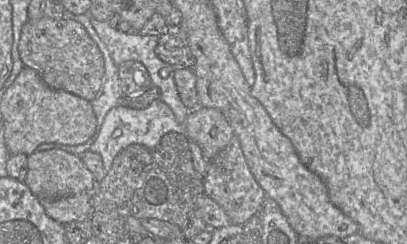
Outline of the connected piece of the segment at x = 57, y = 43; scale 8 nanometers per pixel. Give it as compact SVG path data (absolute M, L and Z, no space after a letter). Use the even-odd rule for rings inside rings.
M42 17L28 20L18 44L20 58L55 90L64 90L92 101L100 91L105 67L103 55L81 23L71 19Z

